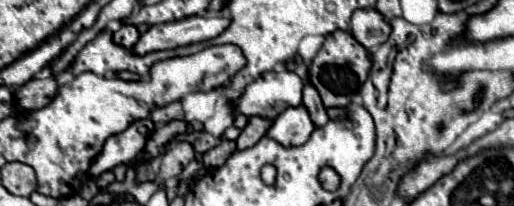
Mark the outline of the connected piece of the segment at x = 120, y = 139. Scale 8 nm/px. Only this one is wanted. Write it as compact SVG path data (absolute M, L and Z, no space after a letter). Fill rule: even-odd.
M140 119L140 121L134 121L126 131L106 139L102 151L90 163L90 169L88 169L90 177L98 179L100 173L110 171L120 163L128 163L136 159L136 151L144 147L152 131L154 131L152 119Z

